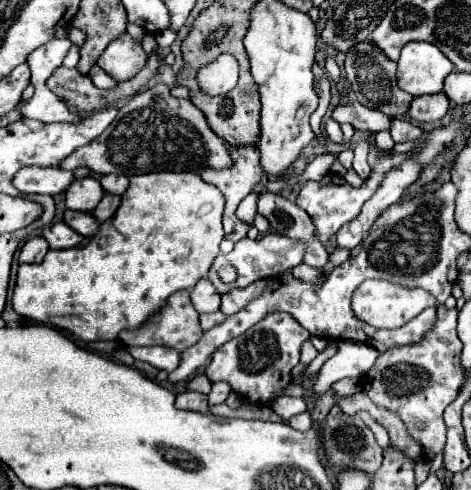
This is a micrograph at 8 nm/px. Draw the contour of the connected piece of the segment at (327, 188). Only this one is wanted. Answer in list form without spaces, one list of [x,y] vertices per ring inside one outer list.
[[[371,145],[371,147],[369,147],[371,177],[369,177],[359,189],[347,185],[343,177],[339,177],[339,175],[335,175],[335,173],[327,173],[321,181],[307,181],[307,183],[303,185],[303,189],[299,191],[299,197],[297,197],[297,205],[301,205],[301,207],[307,211],[307,215],[313,219],[313,223],[315,223],[315,227],[317,227],[317,237],[319,237],[323,243],[327,243],[329,237],[333,237],[341,225],[345,225],[347,221],[353,221],[353,219],[359,215],[359,209],[363,207],[363,203],[367,203],[367,201],[375,195],[375,191],[381,187],[383,177],[385,177],[391,169],[399,167],[403,161],[409,161],[409,159],[415,159],[415,155],[413,155],[411,151],[399,153],[399,155],[383,155],[381,149],[377,149],[375,145]]]

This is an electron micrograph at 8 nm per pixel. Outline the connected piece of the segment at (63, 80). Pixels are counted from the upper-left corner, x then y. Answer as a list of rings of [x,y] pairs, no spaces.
[[[153,51],[153,55],[149,55],[149,59],[147,59],[145,69],[143,69],[137,77],[133,77],[133,79],[129,79],[129,81],[125,81],[125,83],[119,83],[119,85],[113,87],[113,89],[99,89],[99,87],[95,87],[95,85],[91,83],[91,79],[89,79],[87,75],[81,75],[77,69],[59,67],[59,69],[47,79],[47,87],[49,87],[67,107],[75,107],[79,113],[83,113],[83,111],[93,111],[93,109],[99,109],[99,107],[113,105],[117,99],[127,99],[127,97],[135,95],[135,93],[141,89],[141,85],[145,85],[151,77],[155,77],[159,65],[161,65],[161,59],[159,59],[157,51]]]

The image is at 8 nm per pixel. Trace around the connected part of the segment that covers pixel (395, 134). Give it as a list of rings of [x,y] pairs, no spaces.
[[[393,119],[391,121],[391,137],[395,143],[415,141],[421,135],[423,135],[423,129],[411,121],[405,121],[405,119]]]

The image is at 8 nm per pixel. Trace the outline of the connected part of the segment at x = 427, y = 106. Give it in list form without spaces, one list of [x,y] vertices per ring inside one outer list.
[[[445,93],[421,95],[421,97],[413,99],[413,103],[409,107],[409,115],[417,123],[437,123],[445,117],[447,109],[449,109],[449,99],[445,97]]]

